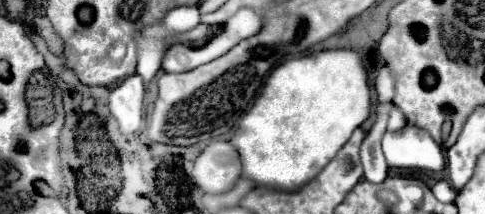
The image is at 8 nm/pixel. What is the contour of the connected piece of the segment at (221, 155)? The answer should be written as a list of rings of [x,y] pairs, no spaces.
[[[211,141],[193,167],[193,181],[203,193],[229,191],[239,175],[239,153],[229,141]]]

